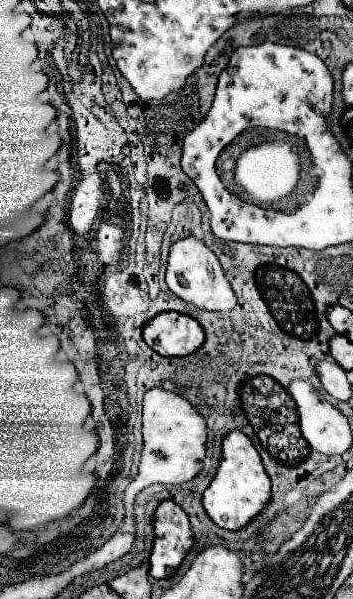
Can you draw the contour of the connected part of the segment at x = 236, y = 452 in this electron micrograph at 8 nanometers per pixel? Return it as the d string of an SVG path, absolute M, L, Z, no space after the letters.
M230 431L222 443L222 459L216 477L204 491L204 509L208 517L222 529L240 531L256 519L270 503L270 477L262 465L258 451L242 431Z

